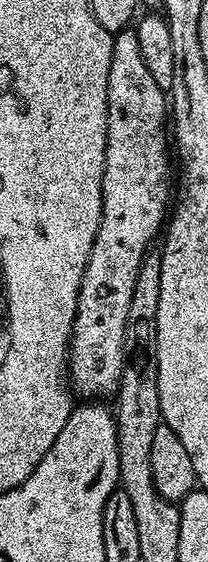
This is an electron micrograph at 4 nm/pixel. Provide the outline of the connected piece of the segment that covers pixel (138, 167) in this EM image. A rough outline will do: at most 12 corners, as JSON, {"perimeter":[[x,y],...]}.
{"perimeter":[[113,35],[101,225],[67,347],[107,401],[137,269],[169,215],[169,99]]}

